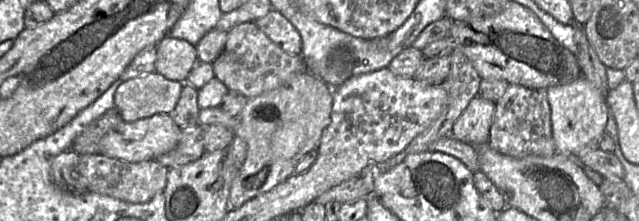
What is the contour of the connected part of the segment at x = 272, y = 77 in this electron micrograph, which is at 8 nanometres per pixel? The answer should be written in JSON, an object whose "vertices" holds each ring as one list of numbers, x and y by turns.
{"vertices":[[255,22,238,24,228,32,225,48,212,66,216,78,229,90,240,92,246,98,276,89,289,82,298,73,307,71,301,56,284,52]]}

